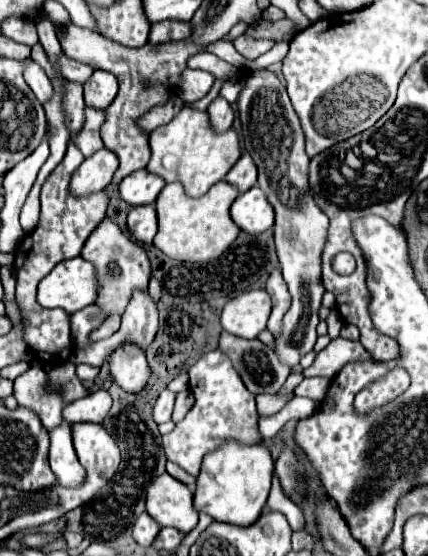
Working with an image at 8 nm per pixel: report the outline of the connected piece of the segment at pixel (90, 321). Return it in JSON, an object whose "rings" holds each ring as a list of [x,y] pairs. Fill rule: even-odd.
{"rings":[[[89,305],[71,315],[71,335],[77,347],[91,345],[91,341],[87,341],[87,335],[103,323],[101,315],[97,313],[101,313],[101,309],[95,309],[95,305]]]}

